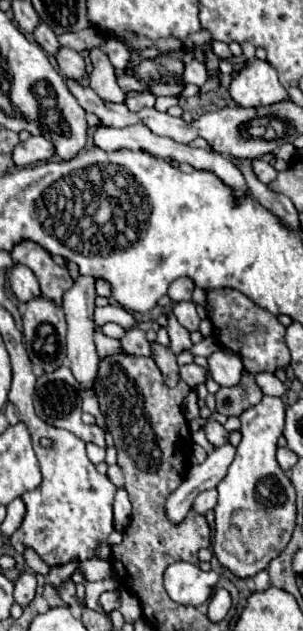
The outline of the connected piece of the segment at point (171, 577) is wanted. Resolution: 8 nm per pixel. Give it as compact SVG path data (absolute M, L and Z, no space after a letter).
M179 561L165 571L165 589L171 599L181 605L201 605L205 603L215 585L219 581L219 573L201 571L197 565Z

